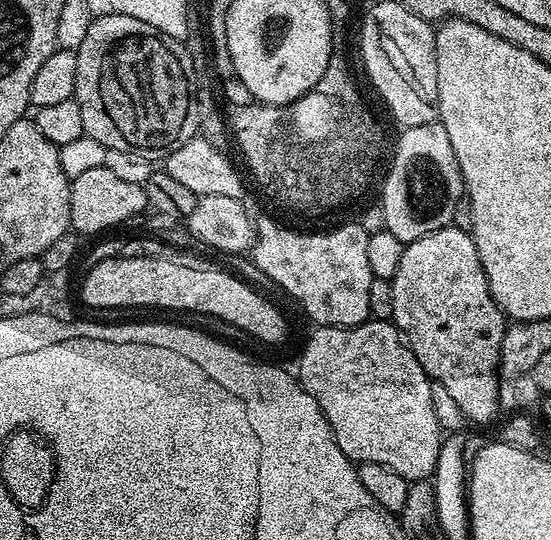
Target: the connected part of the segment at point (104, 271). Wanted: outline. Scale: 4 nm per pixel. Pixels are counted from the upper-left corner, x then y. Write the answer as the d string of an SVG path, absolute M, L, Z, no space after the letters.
M103 259L87 271L83 279L83 299L91 307L168 307L171 311L200 311L215 319L232 323L239 331L260 339L263 343L279 343L287 335L283 315L263 295L258 295L247 283L242 283L227 271L210 271L207 267L187 267L186 262L174 263L164 259Z

